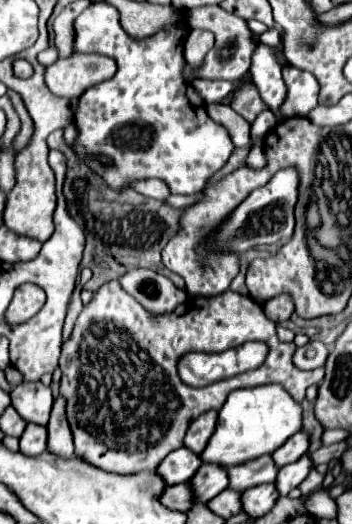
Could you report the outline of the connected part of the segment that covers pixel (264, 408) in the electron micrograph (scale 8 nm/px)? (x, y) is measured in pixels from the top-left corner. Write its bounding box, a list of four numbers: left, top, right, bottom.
[200,384,302,466]

